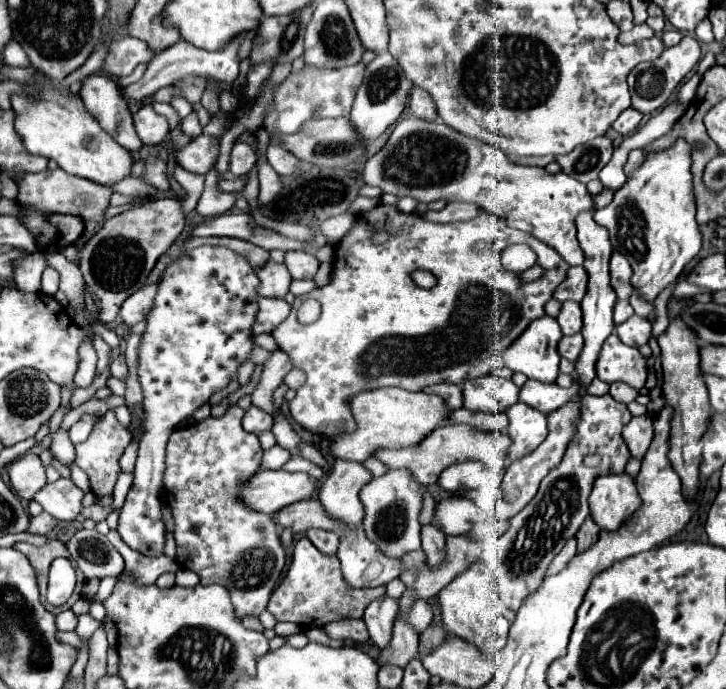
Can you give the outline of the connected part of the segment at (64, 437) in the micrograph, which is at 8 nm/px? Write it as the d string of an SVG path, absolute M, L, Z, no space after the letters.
M60 429L56 433L52 433L50 451L56 455L56 459L64 467L70 467L74 463L74 459L76 459L76 451L74 451L74 445L70 443L70 439L68 439L68 433L60 431Z

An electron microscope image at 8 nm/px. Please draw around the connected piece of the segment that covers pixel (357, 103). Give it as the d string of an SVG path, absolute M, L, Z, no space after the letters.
M378 53L376 59L366 65L364 81L354 99L354 109L350 113L350 121L352 121L354 129L366 141L374 141L376 137L380 137L402 115L412 87L414 87L414 83L402 73L402 67L398 65L398 61L394 61L394 57L390 53Z

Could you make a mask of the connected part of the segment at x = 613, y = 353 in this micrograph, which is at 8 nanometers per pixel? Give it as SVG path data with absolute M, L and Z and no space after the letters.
M612 333L596 361L596 377L604 383L622 381L634 389L642 389L646 381L646 359L636 347L624 345L616 333Z

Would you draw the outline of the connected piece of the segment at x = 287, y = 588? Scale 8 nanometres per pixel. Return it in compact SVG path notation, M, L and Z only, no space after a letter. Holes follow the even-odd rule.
M302 537L294 547L292 565L282 579L282 583L274 589L268 611L278 621L290 621L300 623L306 627L324 627L328 621L336 619L360 619L362 611L376 599L384 597L386 587L374 587L374 589L350 589L346 587L346 581L340 573L338 557L322 555L308 537ZM358 609L358 613L354 613Z

